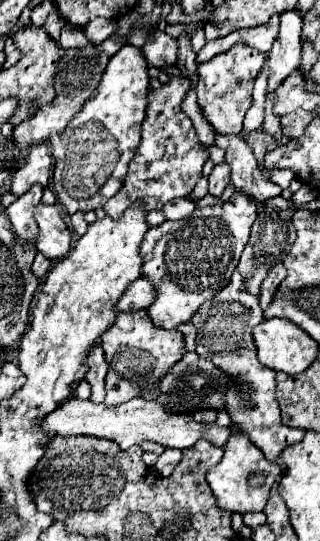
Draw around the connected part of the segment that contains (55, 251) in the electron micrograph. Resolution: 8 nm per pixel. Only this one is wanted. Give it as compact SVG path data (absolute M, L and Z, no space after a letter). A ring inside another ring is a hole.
M40 202L34 212L36 212L34 218L38 224L36 250L52 260L64 258L64 254L68 254L68 250L70 250L72 234L68 230L68 226L64 224L58 208Z

